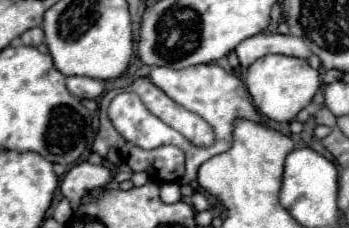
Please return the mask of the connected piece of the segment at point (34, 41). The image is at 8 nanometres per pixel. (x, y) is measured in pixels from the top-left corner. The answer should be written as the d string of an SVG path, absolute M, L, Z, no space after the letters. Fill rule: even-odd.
M30 28L30 30L26 30L26 32L20 36L20 42L22 42L24 46L40 46L42 40L44 40L42 28Z

